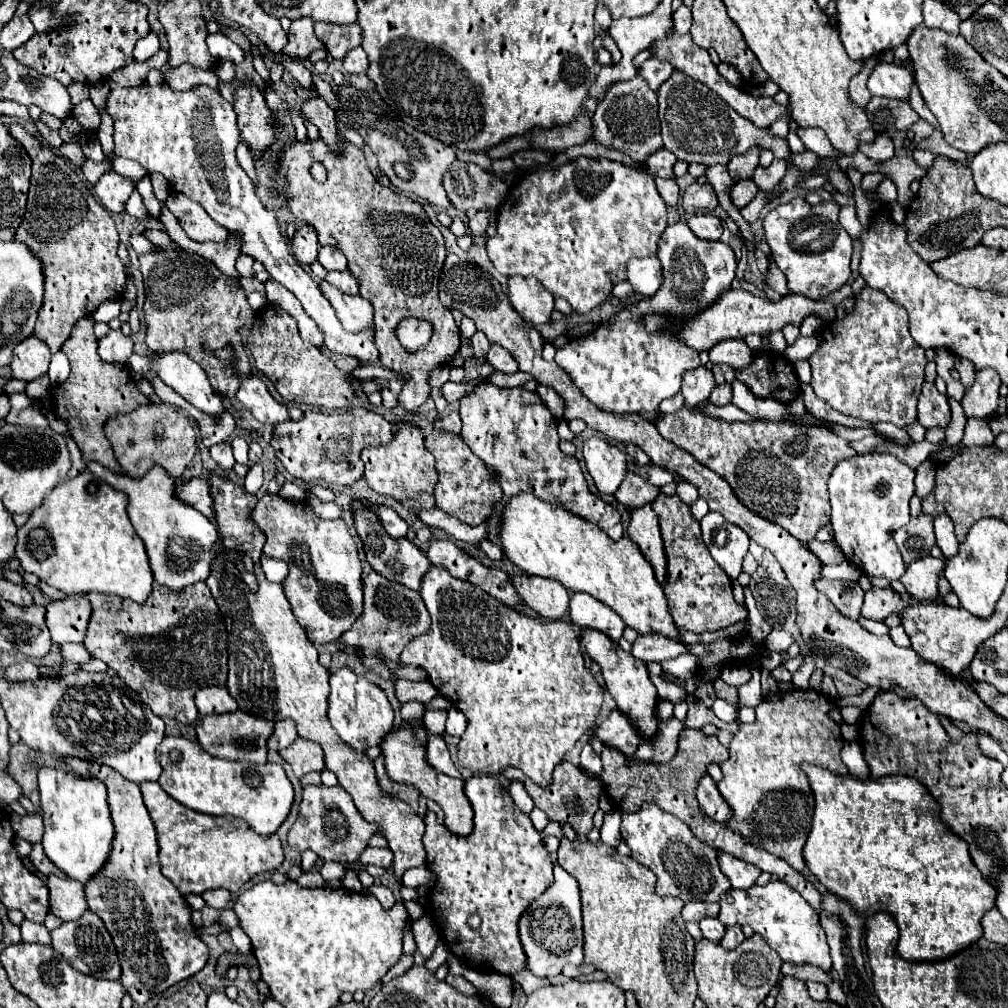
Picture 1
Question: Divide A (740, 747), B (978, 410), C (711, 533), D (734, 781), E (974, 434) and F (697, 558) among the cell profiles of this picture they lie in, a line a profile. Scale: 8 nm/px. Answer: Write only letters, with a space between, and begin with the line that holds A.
A D
B
C
E
F

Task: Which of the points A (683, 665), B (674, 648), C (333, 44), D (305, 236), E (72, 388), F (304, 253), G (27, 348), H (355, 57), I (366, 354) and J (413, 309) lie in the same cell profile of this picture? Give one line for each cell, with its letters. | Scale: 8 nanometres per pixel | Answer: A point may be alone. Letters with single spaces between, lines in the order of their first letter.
A
B
C
D F
E
G
H
I
J

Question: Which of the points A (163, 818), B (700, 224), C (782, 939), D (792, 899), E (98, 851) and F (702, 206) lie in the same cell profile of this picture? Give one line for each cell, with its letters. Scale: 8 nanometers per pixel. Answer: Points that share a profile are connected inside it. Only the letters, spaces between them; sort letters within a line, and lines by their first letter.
A
B
C D
E
F

